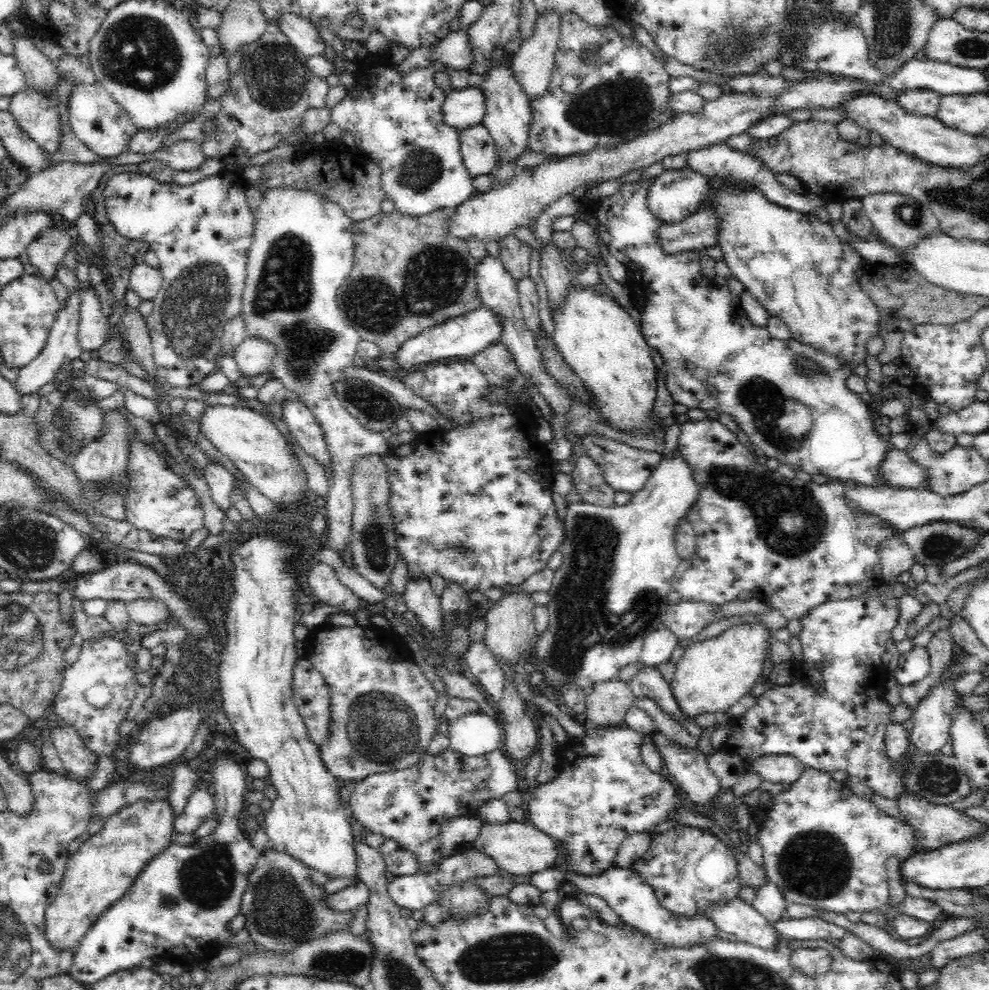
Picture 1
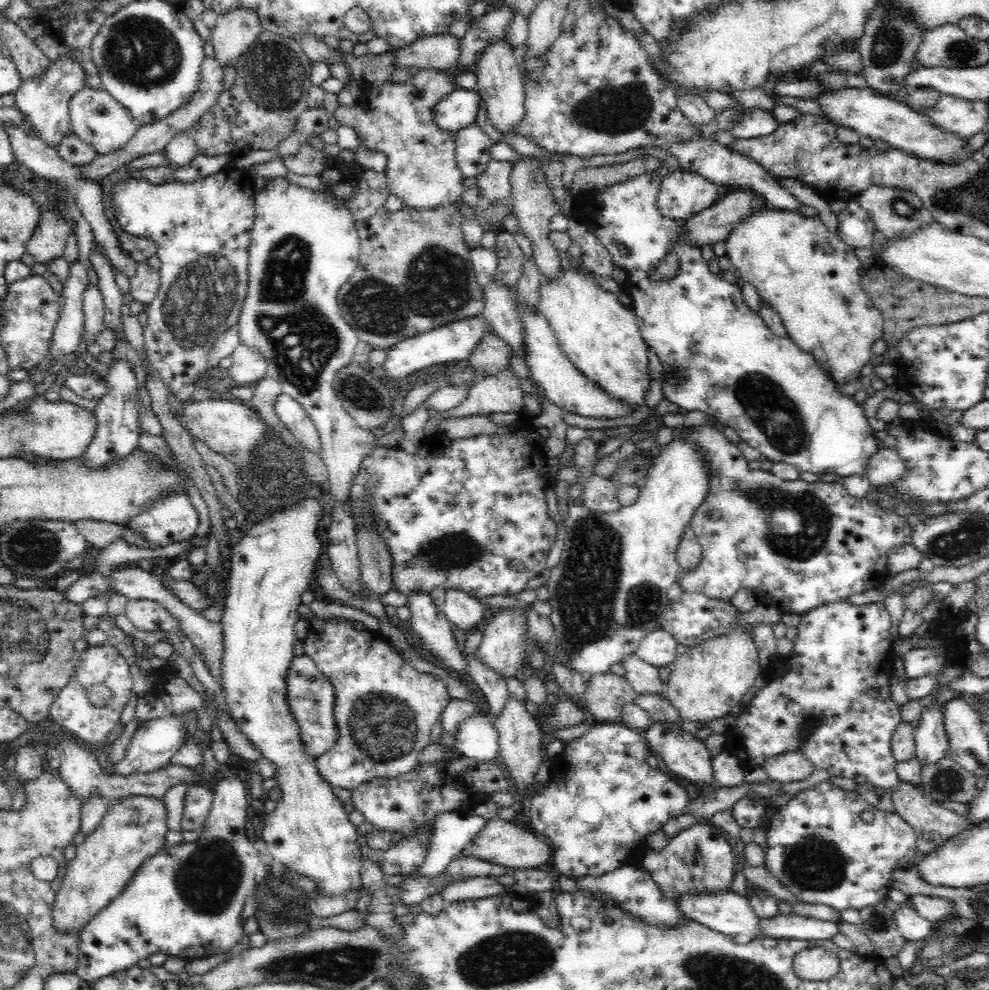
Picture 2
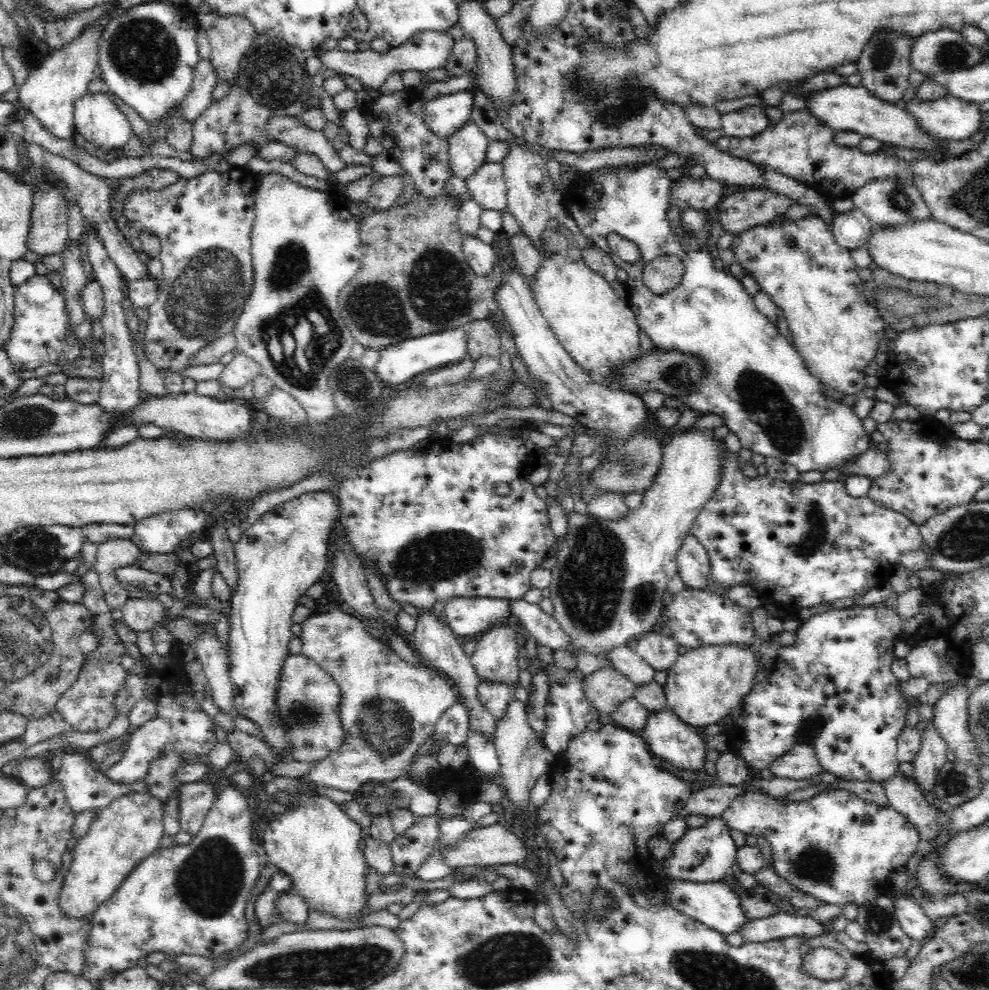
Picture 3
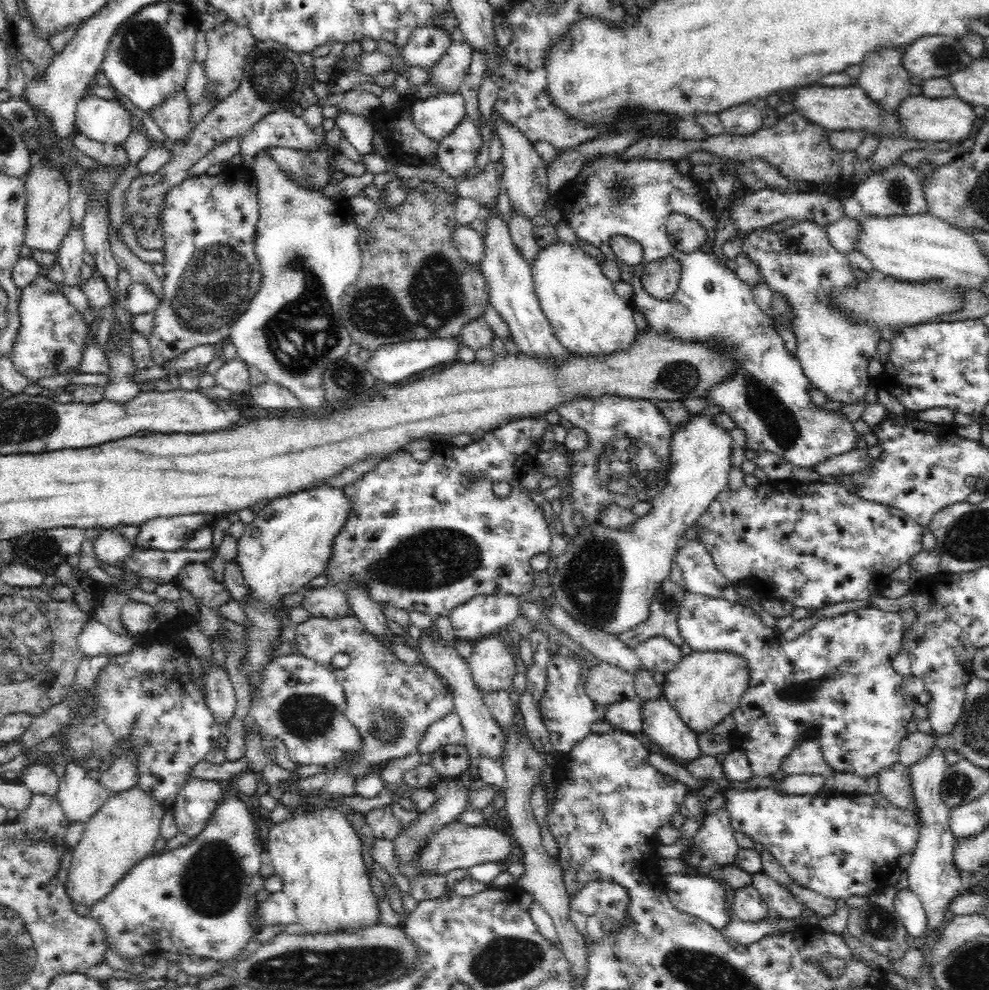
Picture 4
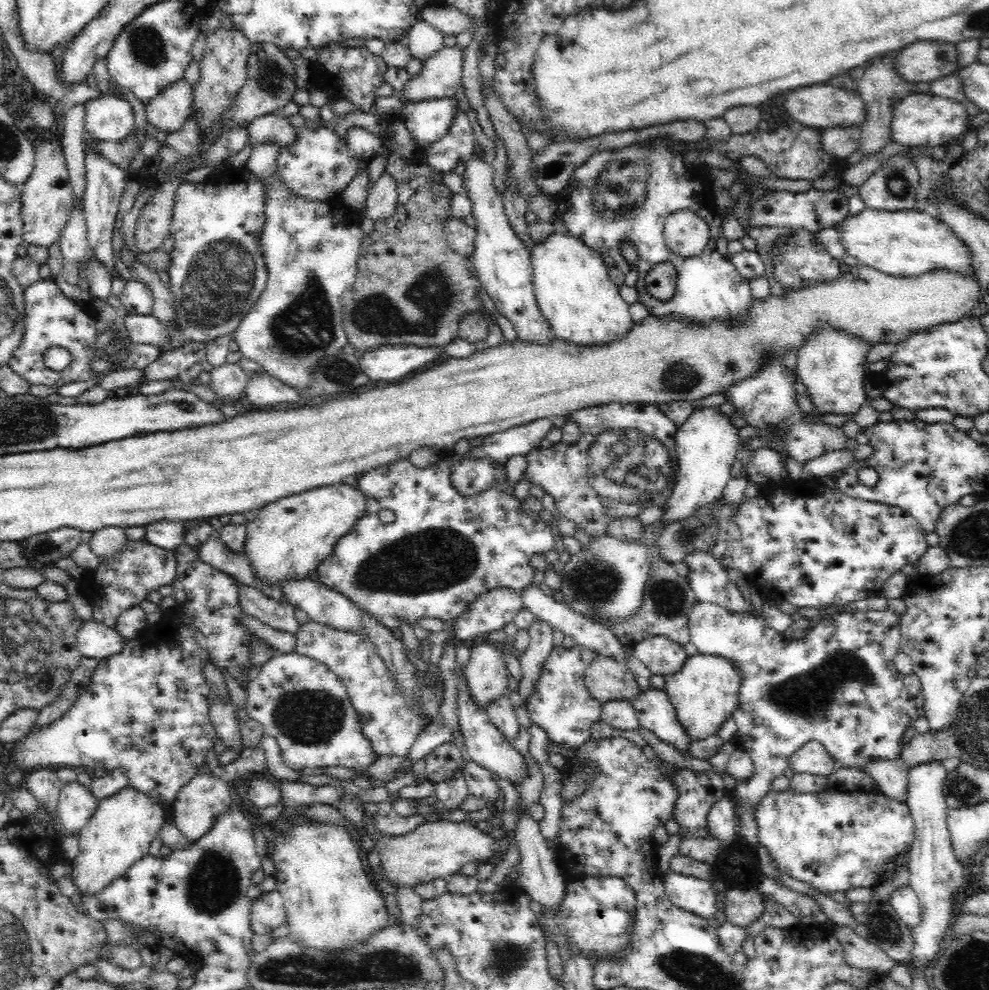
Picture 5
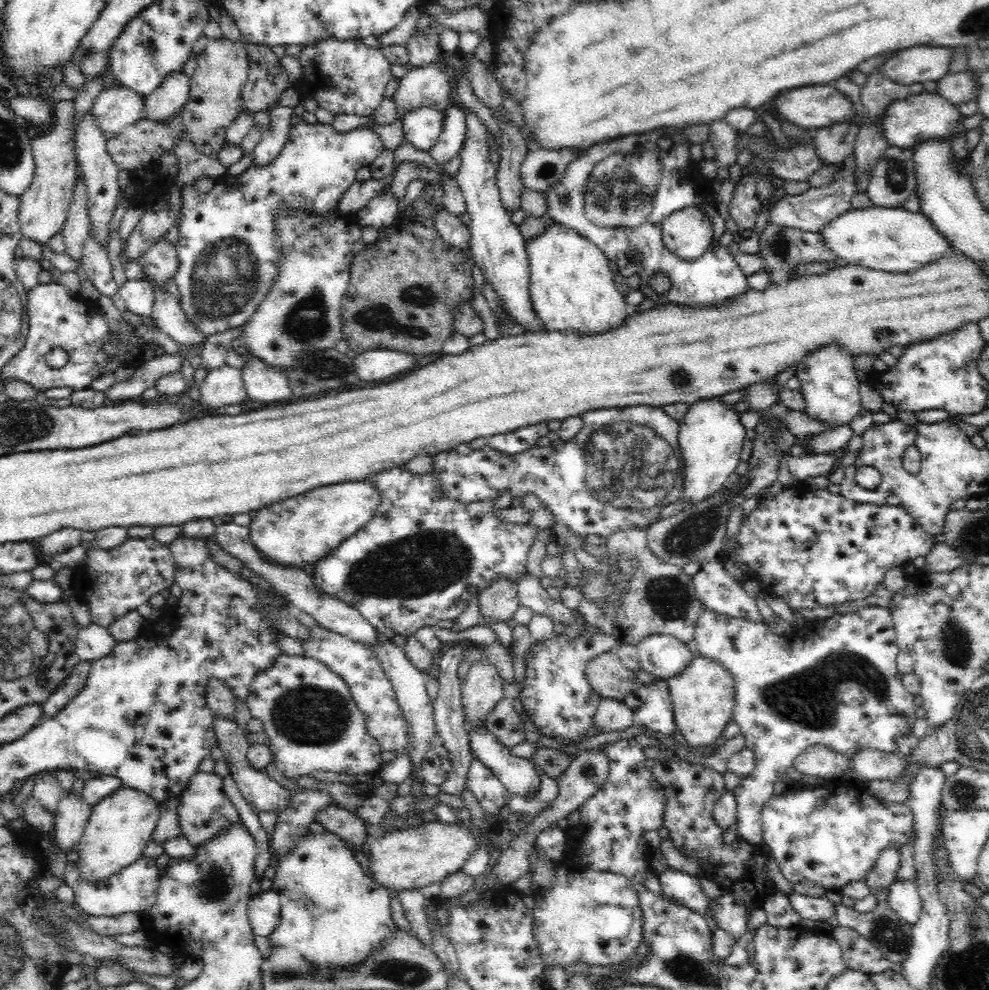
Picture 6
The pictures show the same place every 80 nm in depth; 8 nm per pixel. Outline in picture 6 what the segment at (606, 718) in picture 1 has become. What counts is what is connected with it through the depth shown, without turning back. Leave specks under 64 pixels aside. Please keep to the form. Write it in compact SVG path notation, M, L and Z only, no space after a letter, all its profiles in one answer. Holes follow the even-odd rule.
M615 650L592 658L585 667L585 674L592 690L603 699L622 701L638 685L635 673L624 667Z

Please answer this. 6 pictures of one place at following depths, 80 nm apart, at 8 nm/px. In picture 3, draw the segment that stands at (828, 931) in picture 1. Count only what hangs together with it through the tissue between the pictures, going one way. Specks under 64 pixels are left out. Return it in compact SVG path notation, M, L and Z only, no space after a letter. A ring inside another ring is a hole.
M805 912L798 914L774 913L766 918L744 922L736 930L747 942L764 942L786 938L786 936L820 936L824 931L824 924L814 921Z

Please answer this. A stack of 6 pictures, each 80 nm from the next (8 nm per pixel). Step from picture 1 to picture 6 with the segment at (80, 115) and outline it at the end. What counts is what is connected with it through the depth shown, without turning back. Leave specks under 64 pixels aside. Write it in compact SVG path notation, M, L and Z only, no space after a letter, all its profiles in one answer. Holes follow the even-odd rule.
M117 82L105 88L92 106L92 115L106 137L115 136L124 127L148 118L146 98Z

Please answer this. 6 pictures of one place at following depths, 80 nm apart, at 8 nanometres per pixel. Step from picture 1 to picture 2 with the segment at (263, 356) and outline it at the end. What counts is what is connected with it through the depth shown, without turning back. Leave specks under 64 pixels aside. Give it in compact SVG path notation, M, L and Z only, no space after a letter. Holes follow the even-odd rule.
M242 343L233 350L231 361L231 366L221 374L228 385L246 386L265 376L266 359Z

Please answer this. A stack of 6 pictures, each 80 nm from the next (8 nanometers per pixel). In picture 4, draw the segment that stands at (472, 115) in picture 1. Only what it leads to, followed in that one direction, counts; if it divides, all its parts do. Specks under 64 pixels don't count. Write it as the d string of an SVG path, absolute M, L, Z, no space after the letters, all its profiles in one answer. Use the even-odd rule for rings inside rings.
M460 93L418 99L412 104L411 116L422 134L438 142L455 130L464 118L465 102Z

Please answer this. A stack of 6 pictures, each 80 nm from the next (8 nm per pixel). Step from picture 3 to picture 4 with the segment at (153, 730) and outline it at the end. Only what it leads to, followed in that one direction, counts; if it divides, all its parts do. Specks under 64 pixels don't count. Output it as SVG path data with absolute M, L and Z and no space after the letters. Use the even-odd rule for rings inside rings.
M122 755L114 759L104 773L100 773L98 783L111 795L128 790L136 785L136 763L132 755Z

